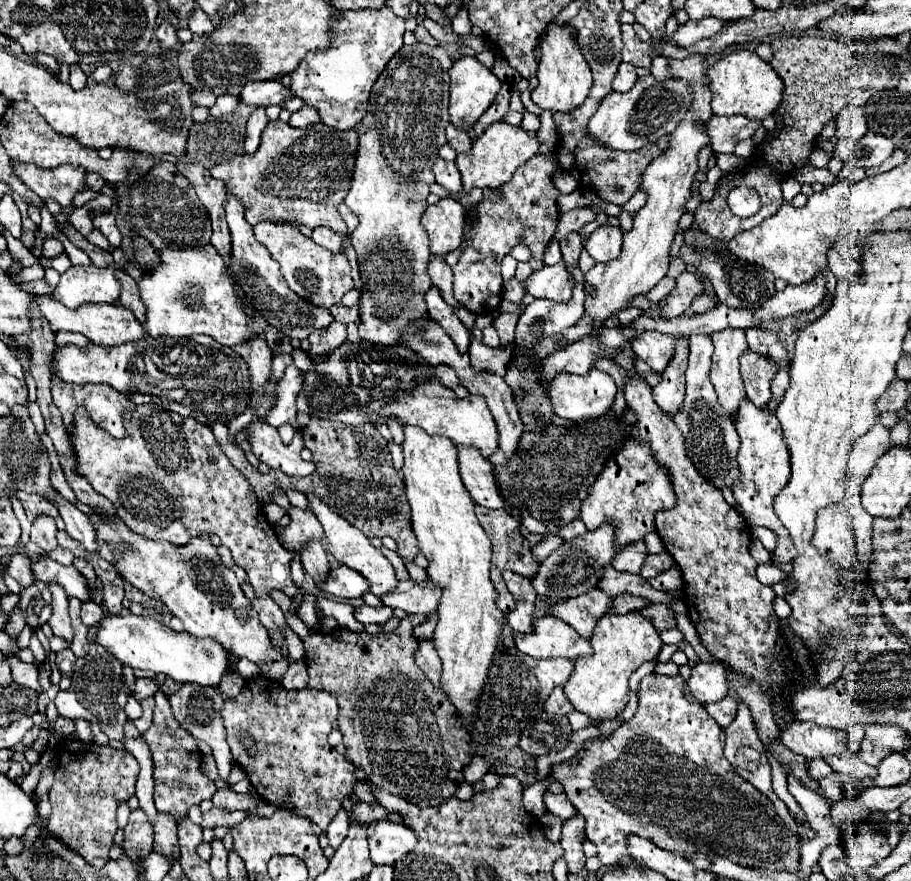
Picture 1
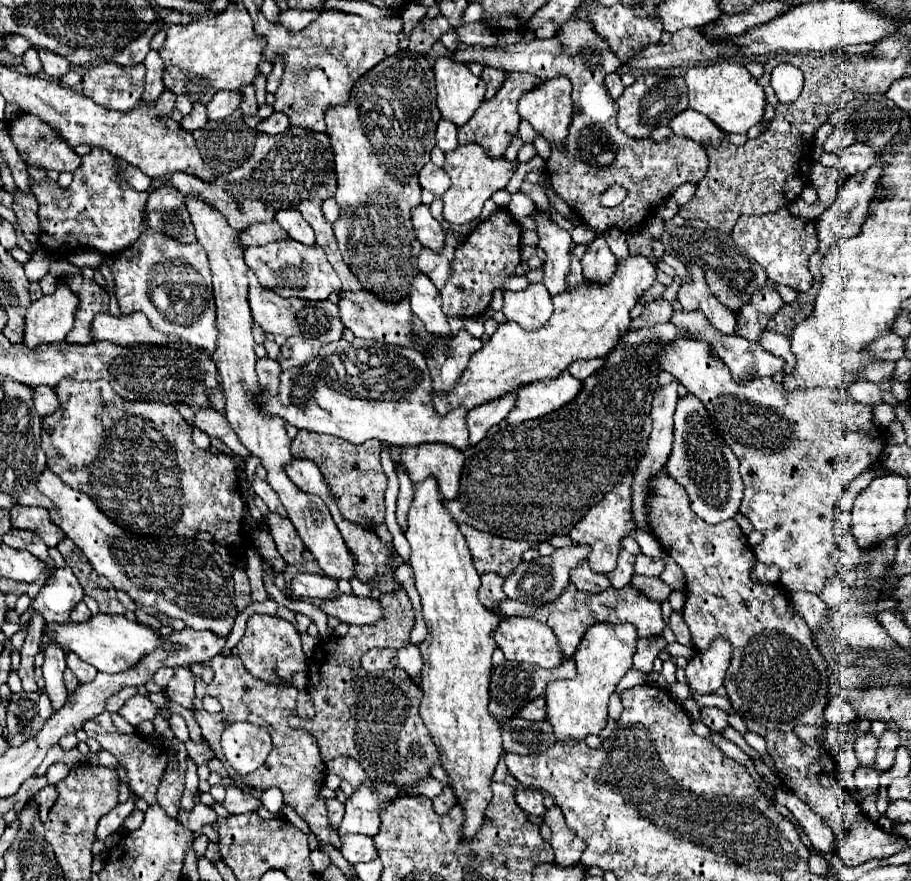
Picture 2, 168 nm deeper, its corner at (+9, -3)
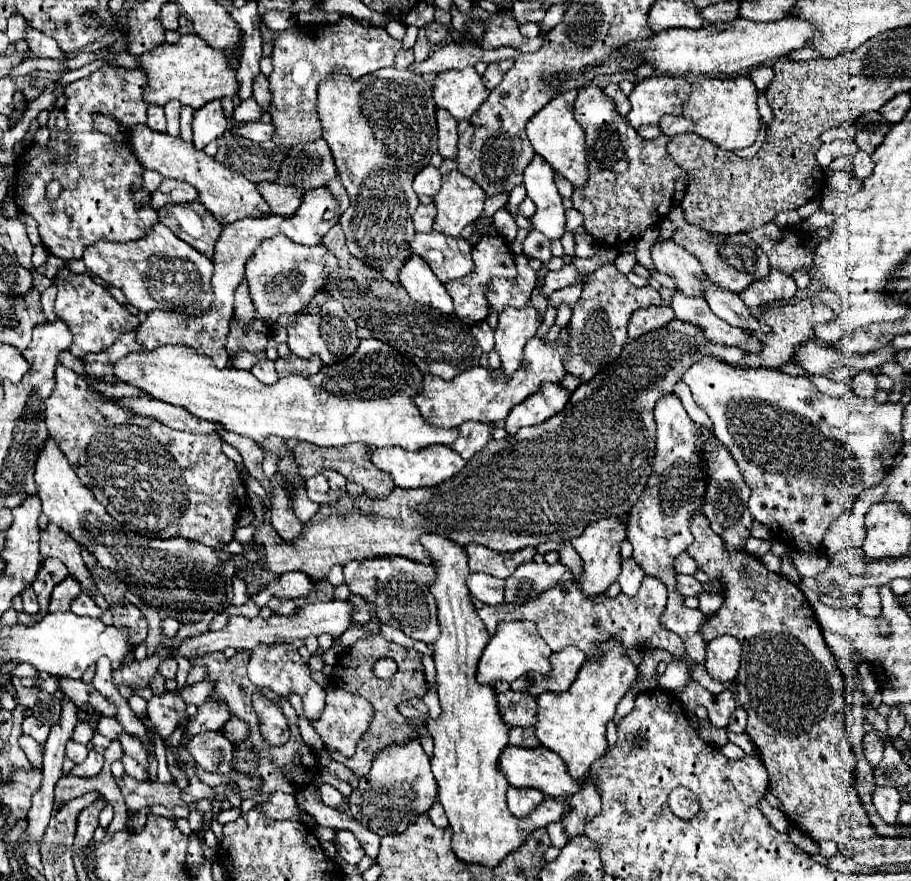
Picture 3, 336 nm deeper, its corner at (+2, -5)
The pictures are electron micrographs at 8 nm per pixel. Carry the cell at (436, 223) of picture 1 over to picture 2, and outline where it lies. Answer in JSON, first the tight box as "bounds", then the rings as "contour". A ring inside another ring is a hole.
{"bounds":[412,205,444,253],"contour":[[[418,205],[412,209],[412,225],[418,241],[424,247],[440,253],[440,249],[444,247],[444,231],[442,225],[432,217],[430,205]]]}

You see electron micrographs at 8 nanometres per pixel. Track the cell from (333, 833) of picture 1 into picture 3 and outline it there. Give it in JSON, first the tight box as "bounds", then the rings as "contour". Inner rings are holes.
{"bounds":[319,783,345,811],"contour":[[[323,783],[319,789],[321,789],[321,799],[323,799],[323,803],[325,803],[327,807],[331,807],[331,809],[341,809],[341,811],[343,811],[343,807],[345,807],[345,797],[343,797],[337,789],[333,789],[333,787],[327,785],[327,783]]]}

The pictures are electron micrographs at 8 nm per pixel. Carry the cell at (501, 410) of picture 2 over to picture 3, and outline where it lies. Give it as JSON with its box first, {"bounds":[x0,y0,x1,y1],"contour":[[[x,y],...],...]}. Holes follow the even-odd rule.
{"bounds":[451,421,493,461],"contour":[[[467,421],[459,427],[459,439],[451,445],[465,461],[469,461],[477,451],[485,447],[485,443],[493,437],[493,423]]]}

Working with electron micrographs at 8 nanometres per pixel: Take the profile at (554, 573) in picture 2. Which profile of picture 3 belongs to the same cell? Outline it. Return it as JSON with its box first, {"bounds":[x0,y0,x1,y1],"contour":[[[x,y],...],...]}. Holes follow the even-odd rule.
{"bounds":[505,561,567,605],"contour":[[[535,561],[519,565],[515,573],[505,579],[505,601],[515,605],[529,603],[547,589],[555,587],[565,573],[567,567],[563,567],[561,561],[553,565],[549,563],[539,565]]]}

